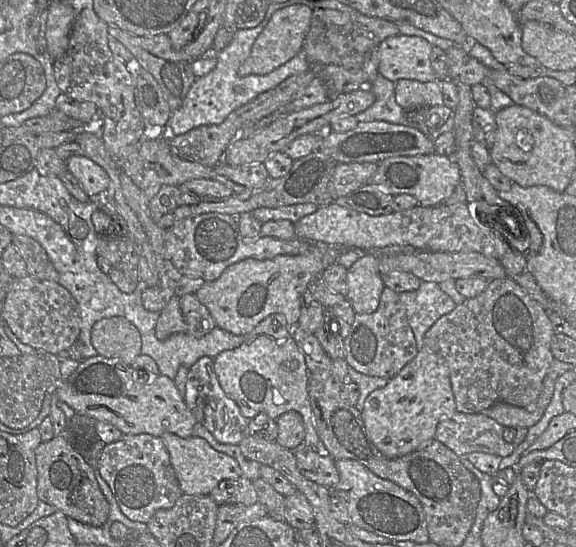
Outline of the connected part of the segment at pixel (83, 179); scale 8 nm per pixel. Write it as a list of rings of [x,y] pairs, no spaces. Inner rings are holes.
[[[71,156],[67,160],[67,169],[78,180],[88,197],[100,198],[105,194],[109,186],[109,176],[93,160],[86,156]]]

